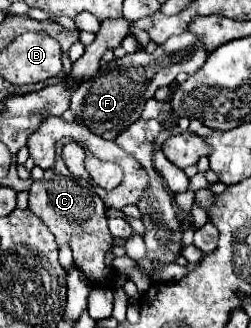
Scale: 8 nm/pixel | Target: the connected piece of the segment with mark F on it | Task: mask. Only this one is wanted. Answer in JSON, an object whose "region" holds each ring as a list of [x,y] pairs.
{"region":[[[183,32],[157,46],[151,54],[141,50],[135,54],[125,54],[123,58],[117,58],[113,62],[103,62],[99,72],[83,80],[81,88],[77,88],[71,96],[71,112],[75,116],[75,122],[87,126],[93,134],[105,140],[115,140],[123,130],[127,130],[141,118],[141,110],[147,98],[151,98],[157,88],[173,84],[179,72],[195,74],[205,60],[207,50],[199,42],[199,38],[195,38],[195,34],[191,32]]]}

